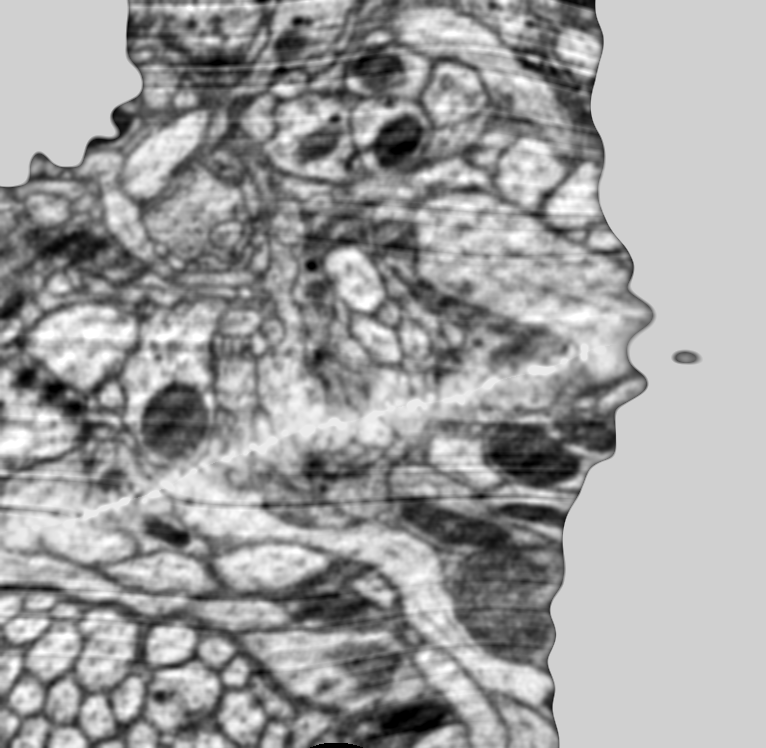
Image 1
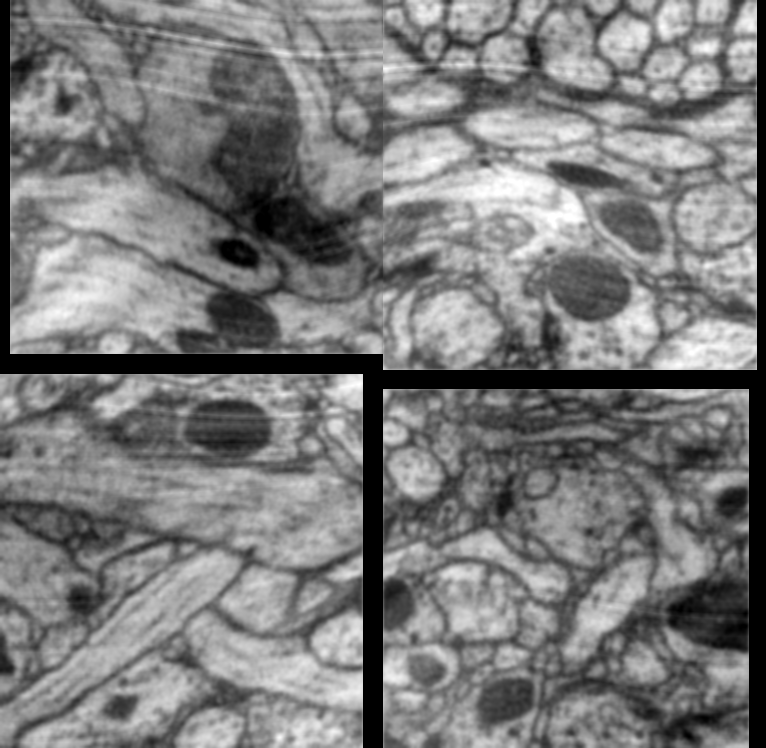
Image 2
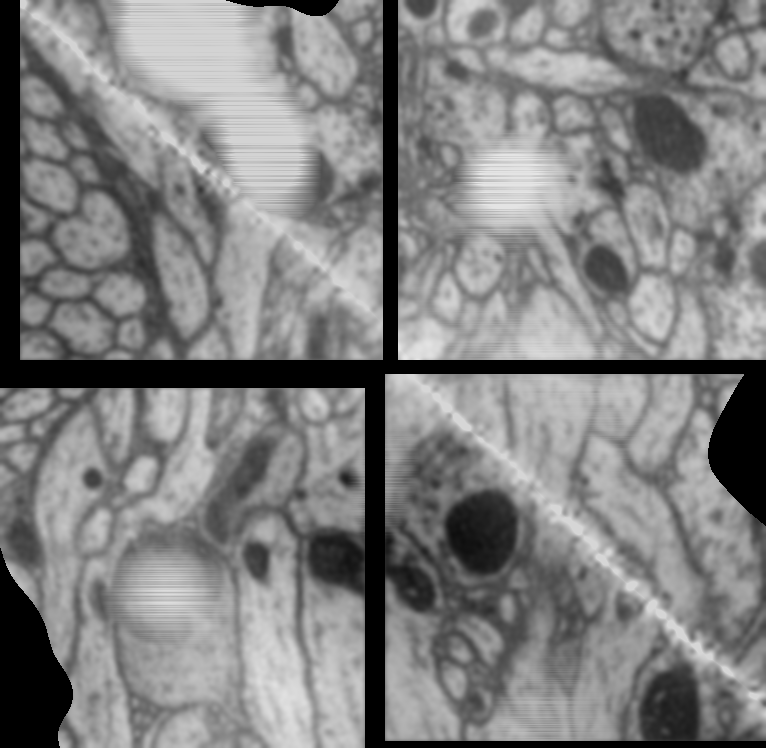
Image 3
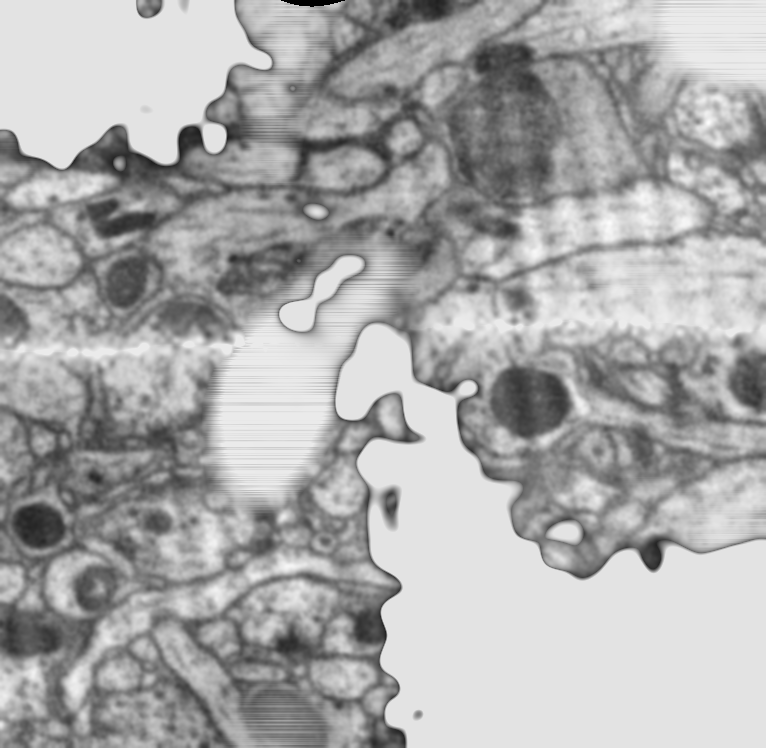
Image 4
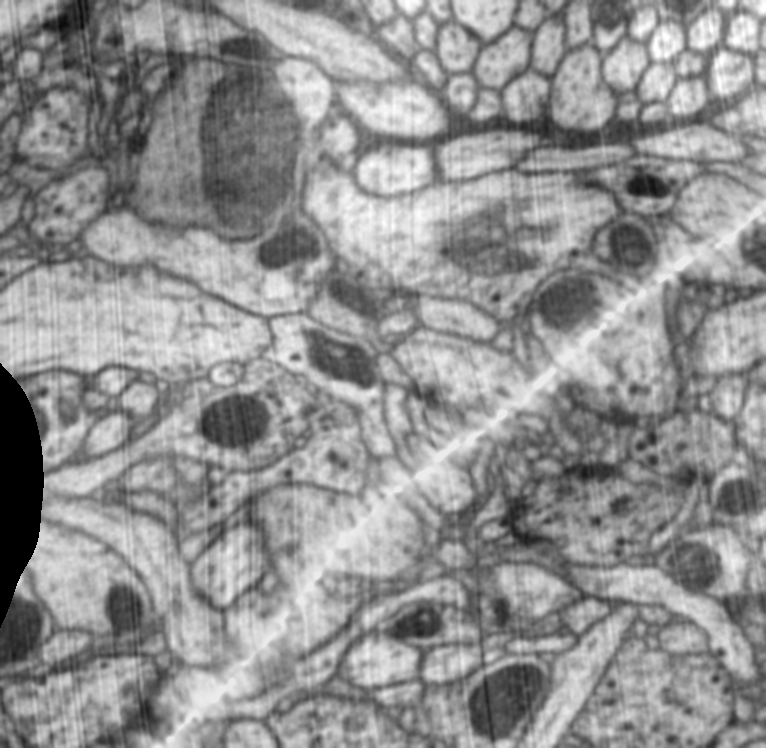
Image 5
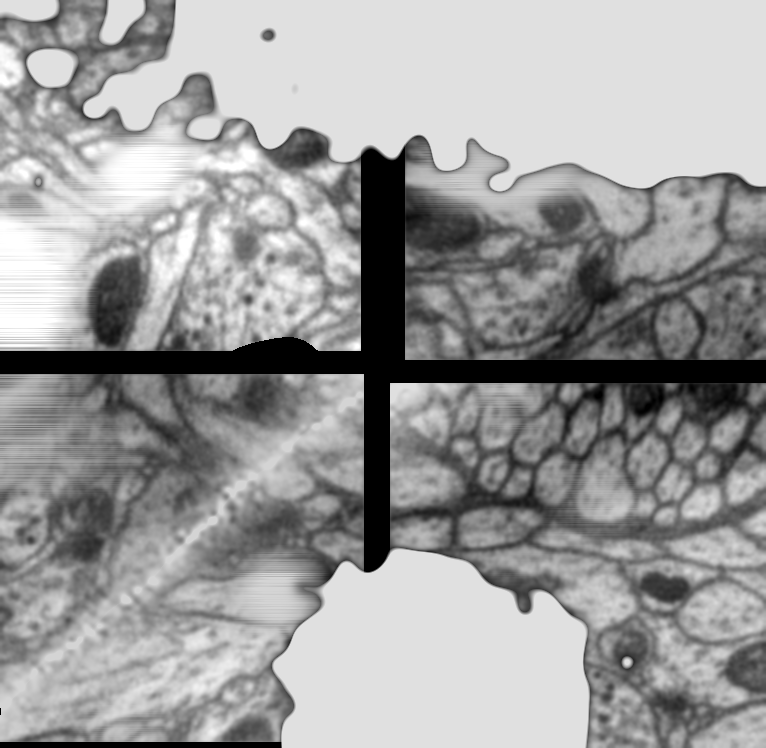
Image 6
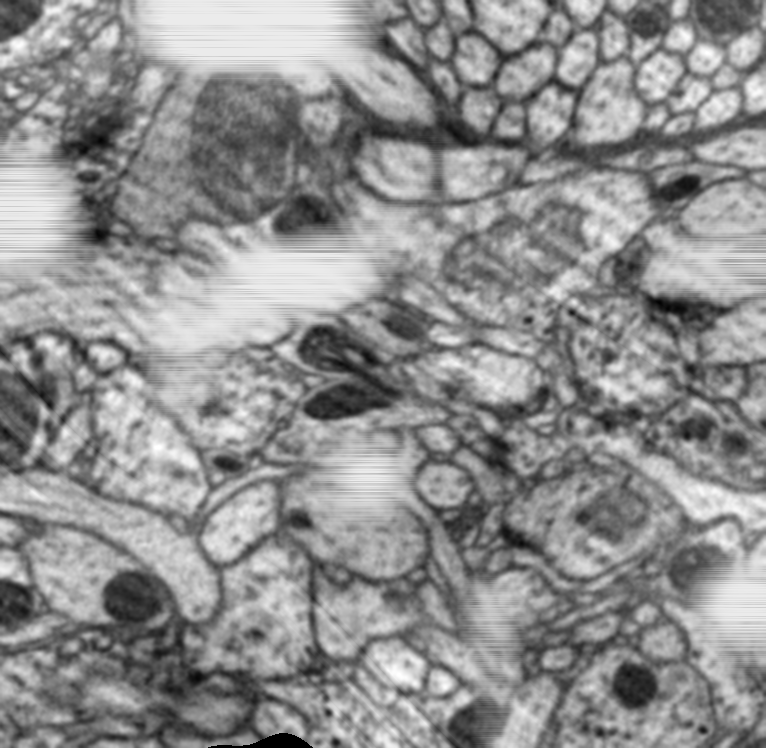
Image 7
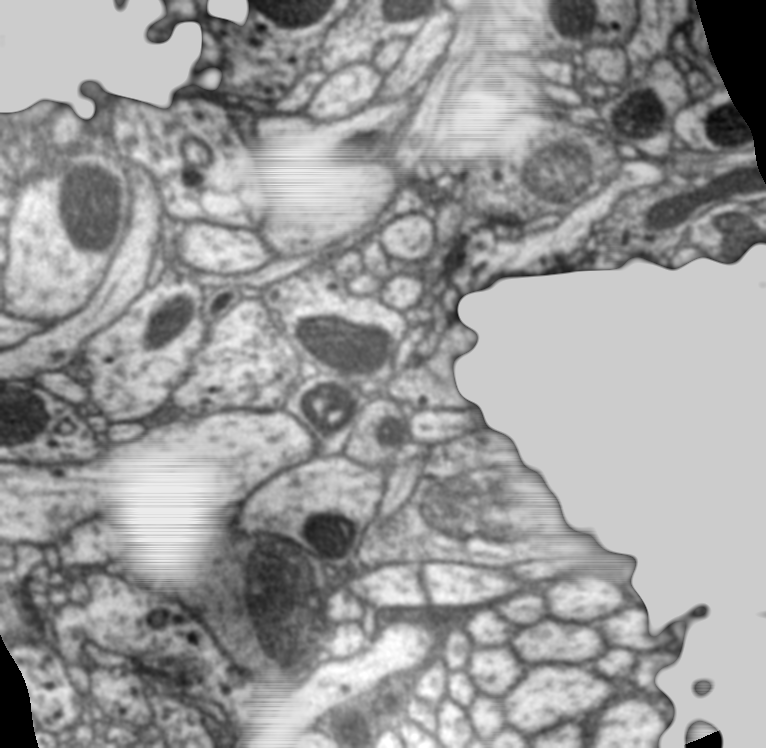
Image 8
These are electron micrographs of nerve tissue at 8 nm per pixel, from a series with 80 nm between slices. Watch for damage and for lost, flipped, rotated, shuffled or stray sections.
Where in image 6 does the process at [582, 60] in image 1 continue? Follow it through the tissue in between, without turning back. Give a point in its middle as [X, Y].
[675, 333]

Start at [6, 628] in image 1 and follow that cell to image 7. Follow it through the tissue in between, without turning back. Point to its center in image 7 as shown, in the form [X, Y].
[687, 95]

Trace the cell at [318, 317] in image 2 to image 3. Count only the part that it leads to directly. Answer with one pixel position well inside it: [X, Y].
[348, 458]

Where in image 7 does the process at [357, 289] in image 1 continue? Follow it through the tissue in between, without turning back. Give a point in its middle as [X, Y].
[443, 485]

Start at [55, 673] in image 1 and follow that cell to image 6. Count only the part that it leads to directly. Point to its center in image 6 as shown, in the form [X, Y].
[644, 462]

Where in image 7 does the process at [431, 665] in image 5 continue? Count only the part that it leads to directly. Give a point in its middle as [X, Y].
[439, 682]

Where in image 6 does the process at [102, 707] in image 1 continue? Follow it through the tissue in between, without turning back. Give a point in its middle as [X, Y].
[612, 410]

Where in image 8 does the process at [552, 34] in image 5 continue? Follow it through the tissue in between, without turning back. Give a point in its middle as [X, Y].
[634, 627]

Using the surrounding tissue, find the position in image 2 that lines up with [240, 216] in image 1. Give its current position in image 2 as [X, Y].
[527, 504]

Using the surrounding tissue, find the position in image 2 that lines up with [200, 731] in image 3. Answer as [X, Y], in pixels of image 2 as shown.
[113, 99]

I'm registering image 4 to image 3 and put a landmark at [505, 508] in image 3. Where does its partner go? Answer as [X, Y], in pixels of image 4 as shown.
[516, 427]

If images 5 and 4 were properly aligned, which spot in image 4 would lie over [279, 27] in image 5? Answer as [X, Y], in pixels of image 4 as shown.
[468, 37]

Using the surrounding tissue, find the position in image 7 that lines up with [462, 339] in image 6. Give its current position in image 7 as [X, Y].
[0, 719]

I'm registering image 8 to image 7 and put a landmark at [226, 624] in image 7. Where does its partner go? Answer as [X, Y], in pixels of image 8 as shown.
[158, 152]

